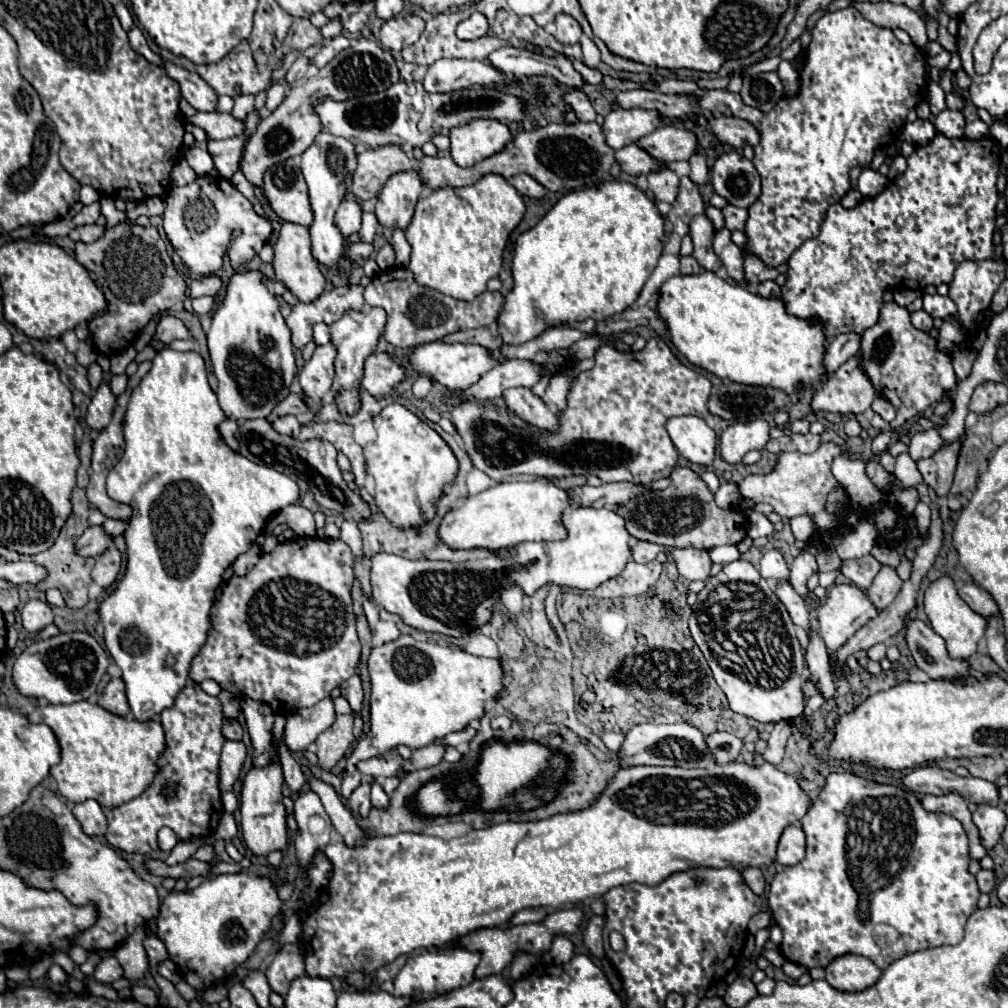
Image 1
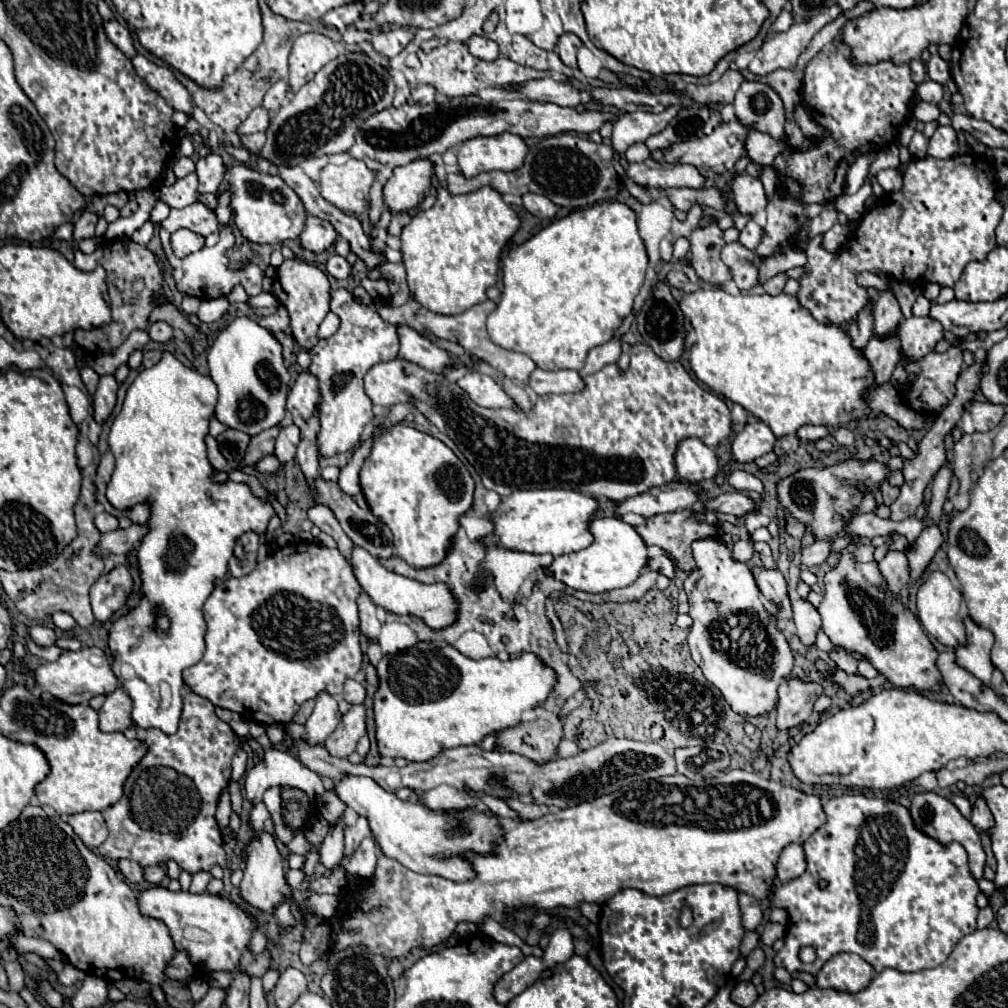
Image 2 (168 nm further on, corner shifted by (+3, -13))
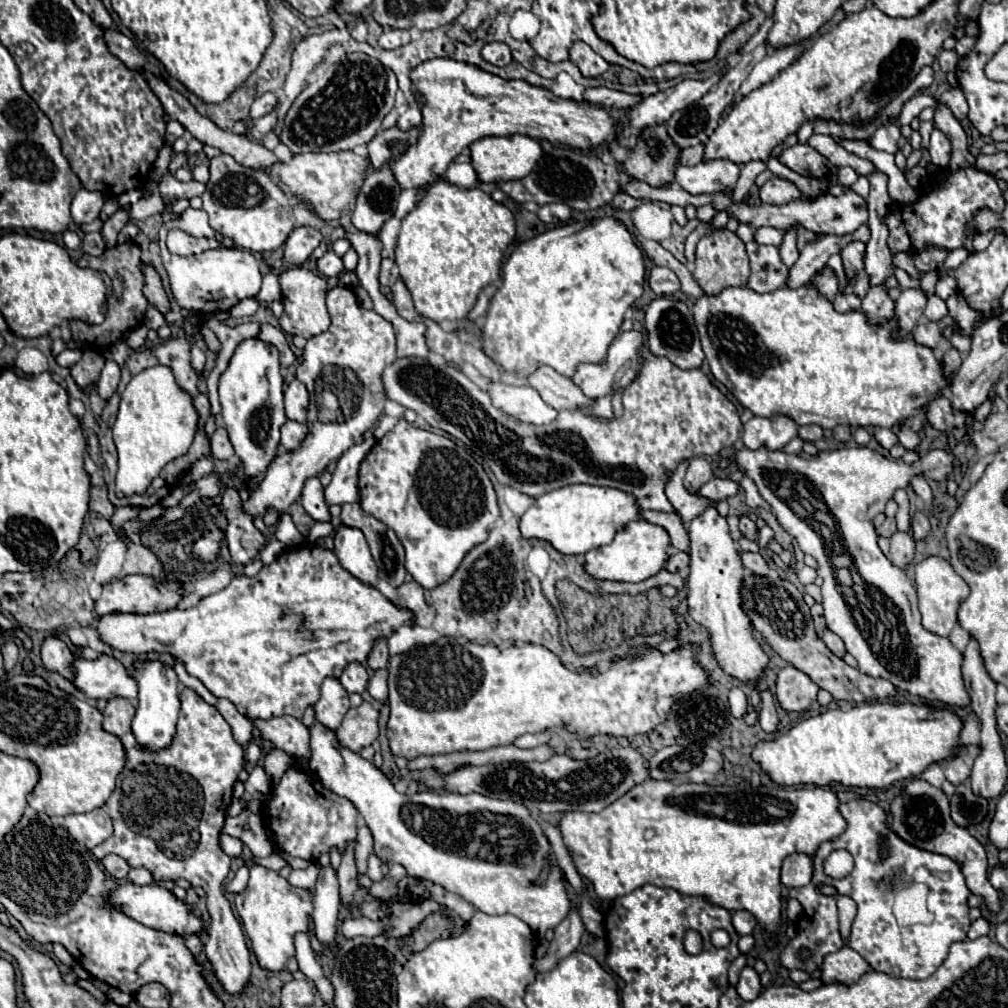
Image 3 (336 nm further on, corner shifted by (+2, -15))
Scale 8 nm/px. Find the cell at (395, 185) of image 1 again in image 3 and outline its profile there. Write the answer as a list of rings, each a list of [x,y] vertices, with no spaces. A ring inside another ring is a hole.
[[[425,61],[411,71],[411,79],[425,99],[423,133],[421,139],[391,165],[401,189],[419,189],[435,183],[439,173],[445,173],[447,165],[481,137],[521,133],[579,149],[595,149],[597,145],[605,145],[605,141],[613,141],[617,135],[615,121],[605,109],[593,109],[585,101],[555,97],[551,91],[525,81],[505,81],[461,61]]]

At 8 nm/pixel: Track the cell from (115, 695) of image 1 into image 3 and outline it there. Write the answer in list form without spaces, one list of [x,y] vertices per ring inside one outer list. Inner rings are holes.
[[[115,697],[107,703],[105,711],[103,711],[103,729],[123,737],[125,733],[131,731],[131,719],[135,715],[135,707],[129,699],[123,697]]]

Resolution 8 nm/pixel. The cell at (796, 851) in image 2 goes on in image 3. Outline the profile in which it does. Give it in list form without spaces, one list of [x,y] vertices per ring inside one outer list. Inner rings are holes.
[[[793,853],[787,855],[781,867],[781,883],[785,887],[803,887],[813,875],[813,861],[809,855]]]

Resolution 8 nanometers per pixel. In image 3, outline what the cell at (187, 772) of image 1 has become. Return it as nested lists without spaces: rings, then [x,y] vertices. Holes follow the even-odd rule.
[[[183,687],[179,697],[181,713],[173,743],[159,751],[139,745],[127,751],[125,769],[117,777],[117,787],[105,803],[115,831],[93,849],[93,855],[101,861],[105,855],[115,853],[131,867],[149,869],[155,881],[175,881],[183,877],[193,887],[203,887],[211,915],[205,943],[207,961],[223,989],[229,995],[241,995],[249,985],[251,961],[243,929],[221,889],[231,867],[231,857],[221,849],[219,835],[225,811],[231,803],[233,783],[245,765],[245,749],[233,739],[231,727],[221,713],[207,705],[195,691]]]

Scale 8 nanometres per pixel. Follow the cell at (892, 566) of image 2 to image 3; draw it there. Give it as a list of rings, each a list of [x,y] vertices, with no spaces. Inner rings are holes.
[[[893,533],[891,535],[891,551],[889,551],[889,561],[899,567],[899,569],[905,569],[913,557],[915,557],[915,541],[909,533]]]

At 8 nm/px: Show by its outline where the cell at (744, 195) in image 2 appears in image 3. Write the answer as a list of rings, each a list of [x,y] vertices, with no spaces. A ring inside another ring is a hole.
[[[771,179],[763,187],[759,187],[759,197],[763,203],[773,203],[773,205],[783,205],[793,199],[799,199],[801,193],[799,189],[787,181],[787,179]]]

